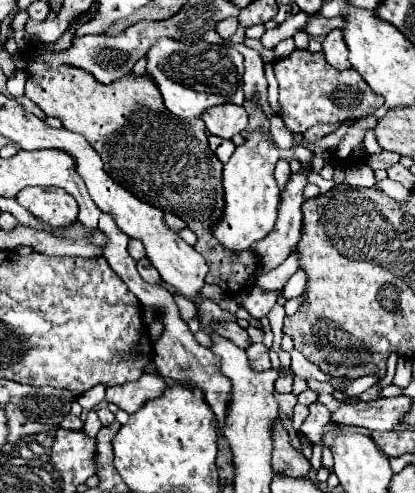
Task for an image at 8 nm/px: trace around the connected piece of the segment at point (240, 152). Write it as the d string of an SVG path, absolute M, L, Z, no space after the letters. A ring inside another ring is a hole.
M258 129L246 135L246 141L236 147L230 161L224 165L226 209L222 221L214 227L214 235L226 249L250 249L256 241L260 241L272 231L280 203L280 189L274 179L274 165L278 159L278 147L270 137L266 137L262 129Z

